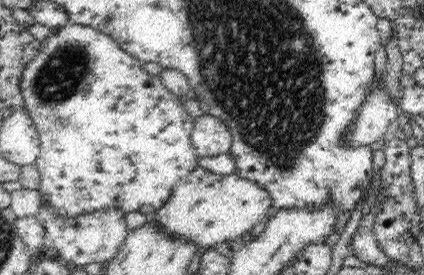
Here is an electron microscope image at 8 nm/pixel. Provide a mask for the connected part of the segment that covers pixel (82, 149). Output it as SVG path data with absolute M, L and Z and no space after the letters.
M71 22L51 32L42 41L35 57L26 63L19 86L23 99L23 109L32 118L40 138L41 153L34 163L38 171L39 185L37 189L40 192L41 204L53 209L53 215L60 215L63 219L72 219L72 217L80 217L80 215L92 215L92 213L116 209L124 214L140 212L150 218L168 203L174 185L186 177L195 167L200 166L201 156L197 154L191 140L194 129L192 117L186 111L184 103L180 102L180 97L163 84L159 75L146 72L143 64L131 53L124 51L118 42L108 34L97 29L90 29L87 25Z

